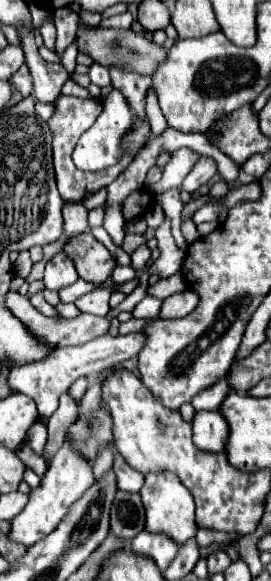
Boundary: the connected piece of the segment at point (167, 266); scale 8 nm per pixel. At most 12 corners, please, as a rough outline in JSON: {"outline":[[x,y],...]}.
{"outline":[[169,219],[157,229],[159,257],[139,273],[171,277],[181,271],[185,251],[171,235]]}

